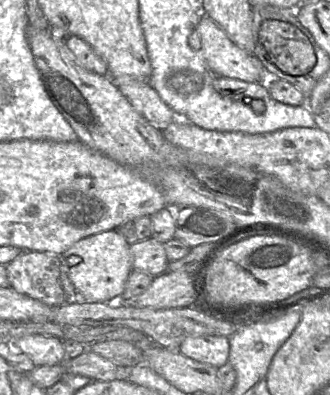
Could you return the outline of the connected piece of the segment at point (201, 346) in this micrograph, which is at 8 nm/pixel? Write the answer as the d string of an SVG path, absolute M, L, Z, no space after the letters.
M218 335L189 336L178 347L186 357L219 368L229 360L228 337Z

